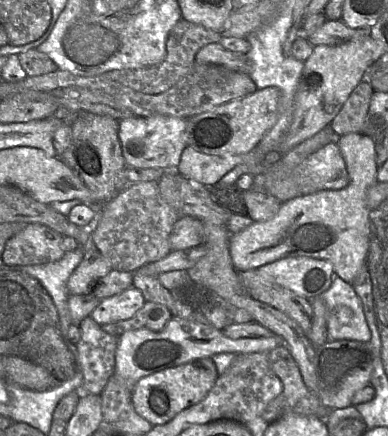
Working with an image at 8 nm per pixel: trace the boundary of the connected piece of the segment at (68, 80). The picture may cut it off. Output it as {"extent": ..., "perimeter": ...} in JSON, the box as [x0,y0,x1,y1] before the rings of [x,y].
{"extent":[18,18,257,119],"perimeter":[[[181,18],[170,30],[166,40],[166,57],[155,65],[110,70],[99,76],[79,76],[69,71],[56,70],[18,80],[29,89],[53,91],[60,88],[78,86],[93,91],[104,92],[116,102],[131,110],[134,116],[155,114],[188,119],[193,115],[253,93],[257,87],[248,73],[234,71],[221,65],[195,62],[196,53],[209,43],[219,42],[223,33]]]}

